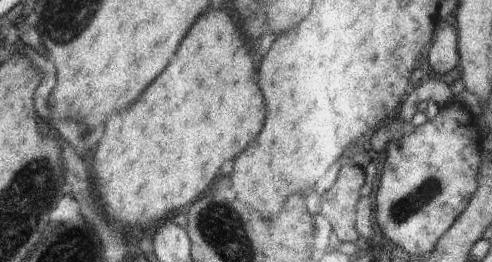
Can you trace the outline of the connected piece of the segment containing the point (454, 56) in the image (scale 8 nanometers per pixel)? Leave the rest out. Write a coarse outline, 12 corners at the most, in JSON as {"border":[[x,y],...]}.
{"border":[[440,20],[428,52],[434,72],[459,67],[457,32]]}

